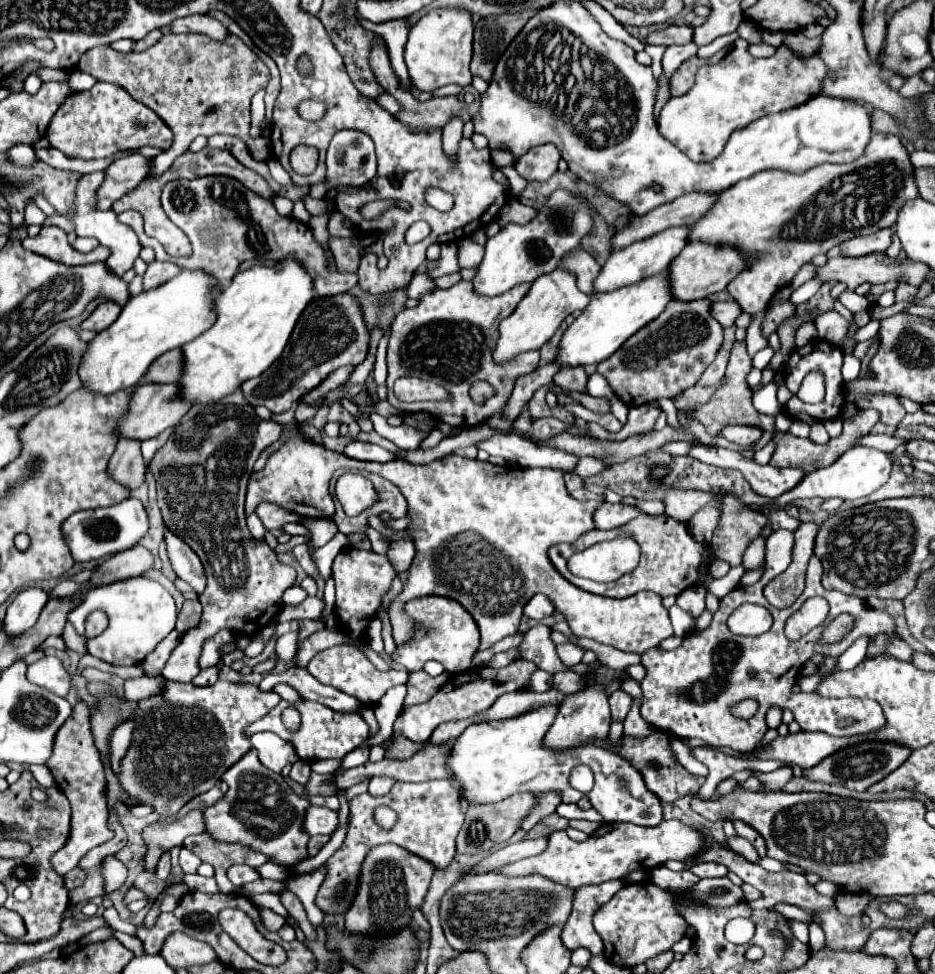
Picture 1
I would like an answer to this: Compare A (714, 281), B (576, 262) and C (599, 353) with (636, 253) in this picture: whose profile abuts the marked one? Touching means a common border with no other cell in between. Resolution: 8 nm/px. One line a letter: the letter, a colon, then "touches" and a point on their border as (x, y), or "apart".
A: touches (676, 255)
B: touches (593, 279)
C: touches (631, 284)

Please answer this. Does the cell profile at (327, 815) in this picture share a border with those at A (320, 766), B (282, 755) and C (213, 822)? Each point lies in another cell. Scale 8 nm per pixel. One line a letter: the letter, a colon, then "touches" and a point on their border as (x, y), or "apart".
A: apart
B: apart
C: touches (302, 821)

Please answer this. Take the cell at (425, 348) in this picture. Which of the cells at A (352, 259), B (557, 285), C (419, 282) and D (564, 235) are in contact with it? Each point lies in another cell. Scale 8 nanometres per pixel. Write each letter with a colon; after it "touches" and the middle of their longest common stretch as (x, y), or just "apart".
A: apart
B: touches (498, 335)
C: touches (426, 292)
D: touches (496, 295)

